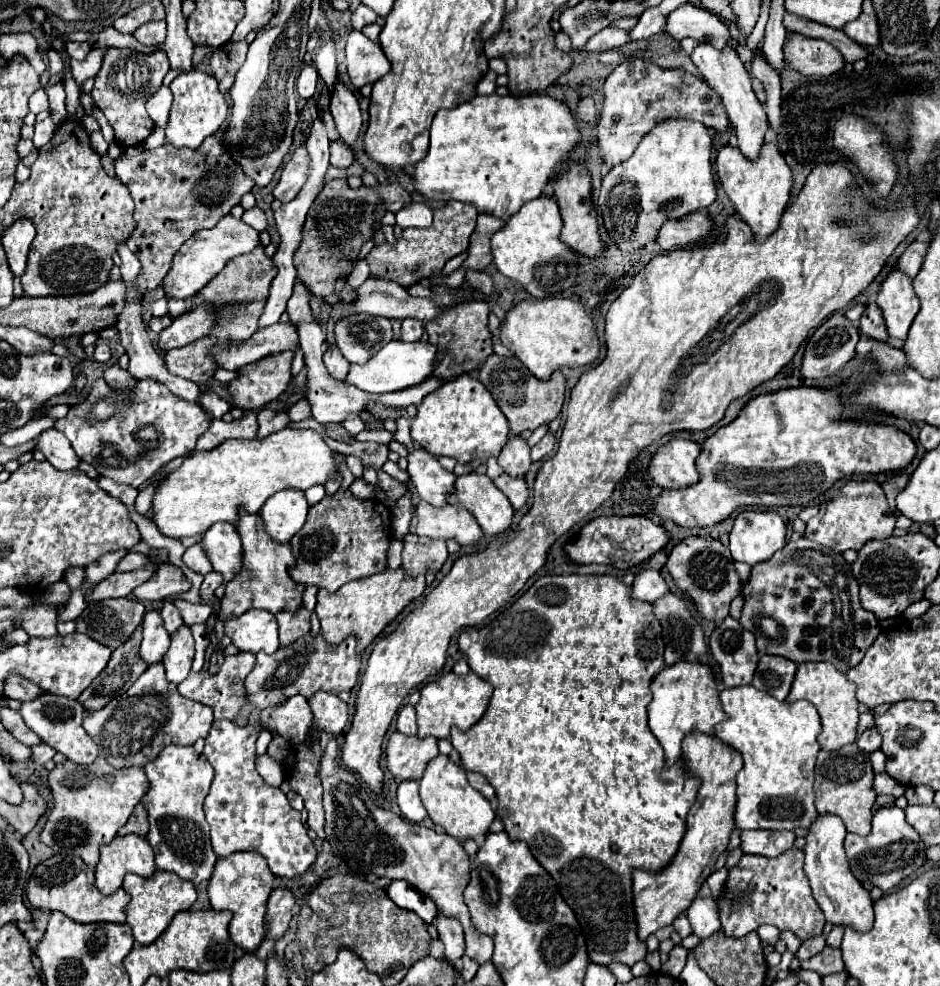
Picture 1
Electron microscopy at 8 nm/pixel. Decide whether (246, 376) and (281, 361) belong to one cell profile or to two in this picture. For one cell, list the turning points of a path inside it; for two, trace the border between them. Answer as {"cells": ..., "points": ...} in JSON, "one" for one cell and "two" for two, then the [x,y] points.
{"cells":"one","points":[[271,361]]}

